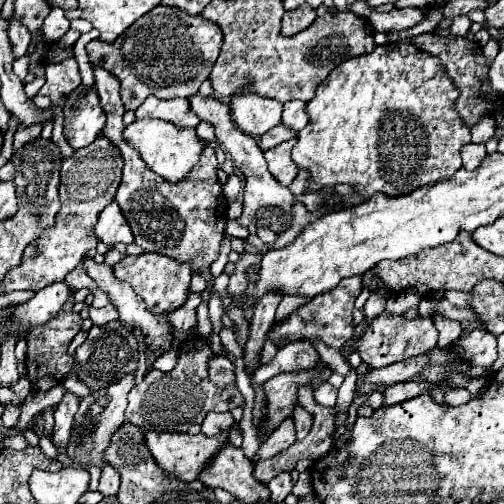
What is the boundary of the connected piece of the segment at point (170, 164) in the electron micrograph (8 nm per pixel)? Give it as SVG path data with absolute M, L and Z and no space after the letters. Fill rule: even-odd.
M136 120L130 126L126 126L124 138L128 144L132 144L140 152L142 160L148 164L150 170L154 170L166 182L174 182L174 184L188 178L190 170L196 166L202 150L206 148L204 140L196 136L194 128L192 130L176 128L164 120Z

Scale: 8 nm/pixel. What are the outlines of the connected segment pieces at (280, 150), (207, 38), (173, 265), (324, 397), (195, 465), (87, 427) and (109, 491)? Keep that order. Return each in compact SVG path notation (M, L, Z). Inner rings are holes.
M288 140L288 142L282 142L270 150L264 152L264 158L268 162L268 170L270 174L282 184L282 186L290 186L292 180L296 178L298 170L296 170L296 164L292 162L290 158L290 152L292 152L292 146L296 144L296 140Z
M160 4L156 6L156 10L150 10L148 14L144 14L144 18L138 18L124 34L120 34L120 38L116 38L116 42L106 44L100 40L92 40L88 42L86 52L88 52L92 68L100 66L120 80L120 96L122 96L124 108L136 110L148 96L168 100L168 98L178 98L178 96L188 98L188 94L198 92L200 84L208 80L210 70L220 54L220 48L222 48L222 30L214 22L202 16L192 18L184 14L182 10Z
M144 252L140 256L124 256L116 266L114 274L118 280L128 282L138 296L146 302L146 308L152 314L172 312L180 308L188 300L188 286L190 286L190 270L188 266L180 266L180 262L172 262L172 258L162 254Z
M326 381L314 391L314 399L322 406L333 407L336 405L337 394L338 390Z
M232 428L216 434L216 436L204 436L204 434L198 434L198 436L190 436L190 434L168 434L168 432L162 432L162 434L156 434L156 432L144 432L146 436L146 446L148 450L152 452L152 456L156 458L156 462L160 464L160 468L168 474L168 476L174 476L174 478L180 478L182 482L192 482L198 478L198 474L210 466L212 458L218 454L218 450L228 444L228 436L230 436Z
M124 374L124 378L120 378L118 382L92 392L90 396L86 396L80 402L80 408L76 412L76 426L72 428L72 446L68 446L68 456L82 462L82 464L96 464L96 466L104 466L104 462L100 462L100 454L104 454L104 450L108 448L108 440L112 438L114 430L126 420L124 418L124 410L126 410L126 396L134 386L134 374Z
M106 464L106 466L102 468L98 492L100 492L102 496L116 496L118 486L120 486L120 476L116 474L116 470L112 470L112 466Z

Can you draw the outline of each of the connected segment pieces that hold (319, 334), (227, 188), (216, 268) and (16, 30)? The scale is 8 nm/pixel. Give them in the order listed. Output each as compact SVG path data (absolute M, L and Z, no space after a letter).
M350 276L344 278L336 288L332 288L326 294L318 294L310 304L304 304L288 320L284 320L278 326L272 326L270 338L278 342L280 338L288 336L292 342L294 340L312 340L320 338L324 344L332 348L342 348L354 334L354 324L352 324L352 310L354 310L354 300L358 298L358 286L362 286L362 276Z
M235 173L230 175L227 183L223 188L223 195L226 199L231 197L237 197L244 187L244 182Z
M225 244L220 249L219 257L212 263L212 266L210 267L210 271L212 272L212 276L214 278L218 277L223 271L227 264L227 255L228 255L228 245Z
M10 18L8 36L10 36L10 42L12 42L14 58L22 58L26 54L28 44L30 44L30 32L28 32L28 28L20 26L20 22L14 22L14 18Z

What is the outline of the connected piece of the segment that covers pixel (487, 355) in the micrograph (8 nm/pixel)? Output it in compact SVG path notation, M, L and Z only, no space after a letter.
M472 330L458 342L458 356L462 354L472 366L490 368L496 360L496 336L486 330Z

